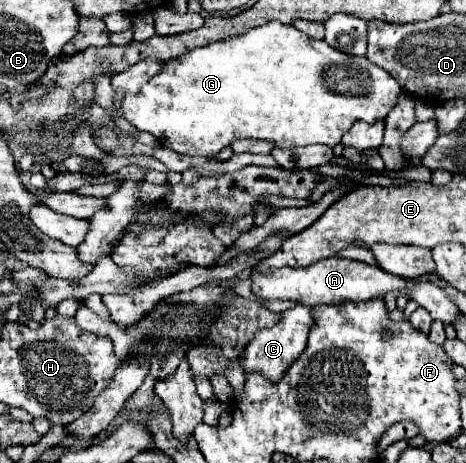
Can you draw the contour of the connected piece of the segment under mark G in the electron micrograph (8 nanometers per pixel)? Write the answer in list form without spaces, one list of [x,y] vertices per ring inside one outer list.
[[[270,21],[242,35],[194,49],[174,61],[170,59],[164,63],[160,77],[152,77],[144,83],[140,93],[124,93],[120,111],[140,131],[152,133],[160,145],[180,155],[216,157],[228,143],[244,137],[272,141],[282,149],[306,147],[312,143],[334,147],[354,121],[362,119],[374,123],[384,119],[396,105],[400,93],[402,89],[396,79],[370,59],[340,53],[326,41],[304,35],[294,25]]]

